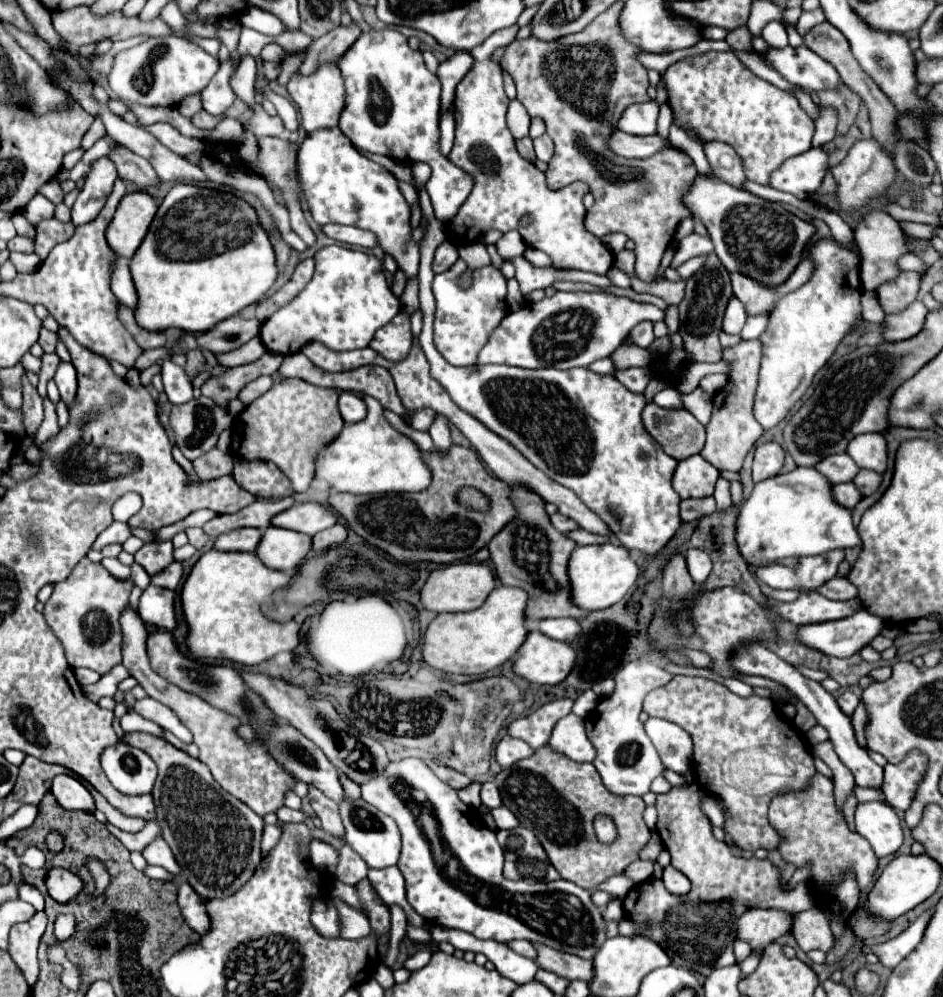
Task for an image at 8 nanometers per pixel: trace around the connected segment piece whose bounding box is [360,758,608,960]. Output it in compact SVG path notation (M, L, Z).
M404 758L390 762L384 774L372 778L362 788L362 798L390 816L402 834L402 856L398 868L406 878L406 894L412 908L424 916L430 924L450 926L466 930L482 940L508 942L524 938L530 942L542 942L554 950L562 950L586 960L592 960L600 946L606 942L606 922L600 908L590 900L590 892L568 882L564 878L554 882L512 882L502 876L504 854L496 840L496 832L488 830L478 816L476 808L464 804L456 790L444 784L424 760Z

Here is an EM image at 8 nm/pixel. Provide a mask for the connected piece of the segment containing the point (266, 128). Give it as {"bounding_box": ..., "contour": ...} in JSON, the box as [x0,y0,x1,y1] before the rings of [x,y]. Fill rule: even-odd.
{"bounding_box":[244,104,286,136],"contour":[[[260,104],[254,106],[254,116],[244,124],[256,136],[282,136],[286,132],[282,120],[278,116],[268,116]]]}

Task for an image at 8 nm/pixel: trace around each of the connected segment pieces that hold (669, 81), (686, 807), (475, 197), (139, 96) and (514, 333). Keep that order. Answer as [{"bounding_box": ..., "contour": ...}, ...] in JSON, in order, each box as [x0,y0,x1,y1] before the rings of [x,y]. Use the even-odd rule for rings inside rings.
[{"bounding_box":[664,50,814,186],"contour":[[[734,50],[728,52],[706,52],[702,56],[684,58],[676,64],[672,64],[664,72],[666,88],[668,88],[668,104],[674,110],[674,122],[678,126],[690,126],[690,128],[766,128],[766,130],[718,130],[718,132],[698,132],[704,140],[720,140],[730,144],[738,156],[744,160],[744,170],[748,180],[766,186],[772,170],[780,168],[780,164],[792,156],[798,156],[806,152],[812,144],[814,134],[814,122],[812,118],[802,110],[796,96],[790,92],[784,92],[776,88],[774,84],[758,78],[752,74],[740,58],[734,54]]]},{"bounding_box":[624,784,816,976],"contour":[[[686,784],[686,786],[674,786],[666,794],[658,794],[656,810],[658,810],[658,824],[656,830],[660,834],[661,841],[671,856],[671,864],[680,866],[680,872],[688,876],[692,882],[692,890],[684,896],[670,894],[664,888],[663,882],[652,876],[650,880],[636,884],[626,896],[624,896],[624,916],[642,926],[640,936],[654,938],[654,942],[670,956],[674,966],[682,966],[694,972],[700,972],[708,976],[712,970],[728,966],[736,962],[734,958],[734,940],[736,940],[736,918],[744,914],[744,910],[750,908],[782,908],[790,910],[794,914],[802,910],[810,910],[816,906],[816,896],[812,892],[812,886],[808,880],[796,884],[792,890],[786,890],[780,882],[780,870],[770,860],[758,860],[758,858],[738,858],[730,852],[730,848],[724,842],[718,842],[712,834],[712,822],[702,812],[702,788],[700,784]]]},{"bounding_box":[446,26,614,276],"contour":[[[518,26],[498,30],[480,46],[472,48],[470,54],[474,56],[474,66],[456,86],[456,138],[448,158],[466,174],[474,176],[474,190],[460,206],[458,214],[446,224],[446,236],[458,246],[466,242],[478,242],[486,230],[508,232],[516,228],[520,230],[528,246],[538,248],[550,256],[554,268],[576,268],[604,276],[614,264],[614,254],[604,246],[604,242],[600,242],[580,226],[586,212],[582,200],[590,192],[588,184],[574,182],[556,192],[548,190],[544,172],[540,172],[532,162],[524,160],[518,154],[514,136],[508,130],[506,110],[510,100],[504,92],[500,66],[494,64],[490,56],[496,48],[514,42],[516,32]],[[524,214],[532,216],[532,224],[528,228],[518,228],[518,220]]]},{"bounding_box":[108,38,220,106],"contour":[[[148,38],[142,44],[122,50],[114,56],[112,72],[108,74],[108,86],[126,104],[178,106],[182,98],[202,92],[218,68],[220,62],[214,56],[206,54],[200,46],[184,38]]]},{"bounding_box":[476,292,666,370],"contour":[[[556,292],[552,298],[530,302],[524,306],[524,310],[510,312],[500,322],[500,326],[490,334],[488,342],[482,346],[476,364],[506,364],[518,368],[560,368],[560,370],[590,366],[596,360],[610,358],[636,324],[640,324],[642,320],[664,320],[664,316],[666,312],[656,308],[654,304],[642,304],[604,292]]]}]

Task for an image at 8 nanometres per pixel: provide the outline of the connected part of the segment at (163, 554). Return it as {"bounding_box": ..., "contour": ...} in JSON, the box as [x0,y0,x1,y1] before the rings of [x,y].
{"bounding_box":[134,540,174,574],"contour":[[[170,540],[168,542],[150,542],[150,544],[144,544],[134,554],[134,558],[140,566],[146,568],[148,574],[156,574],[156,572],[164,570],[174,560],[172,552],[174,552],[174,548],[172,548]]]}

